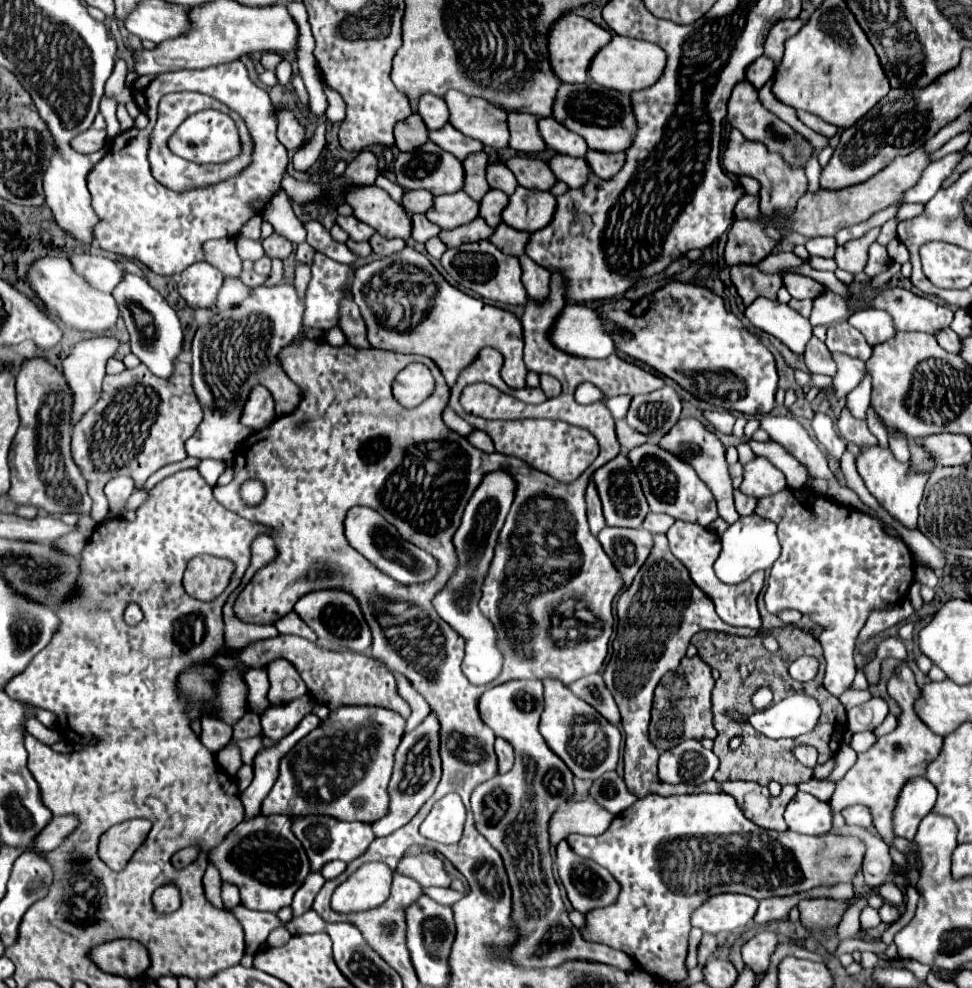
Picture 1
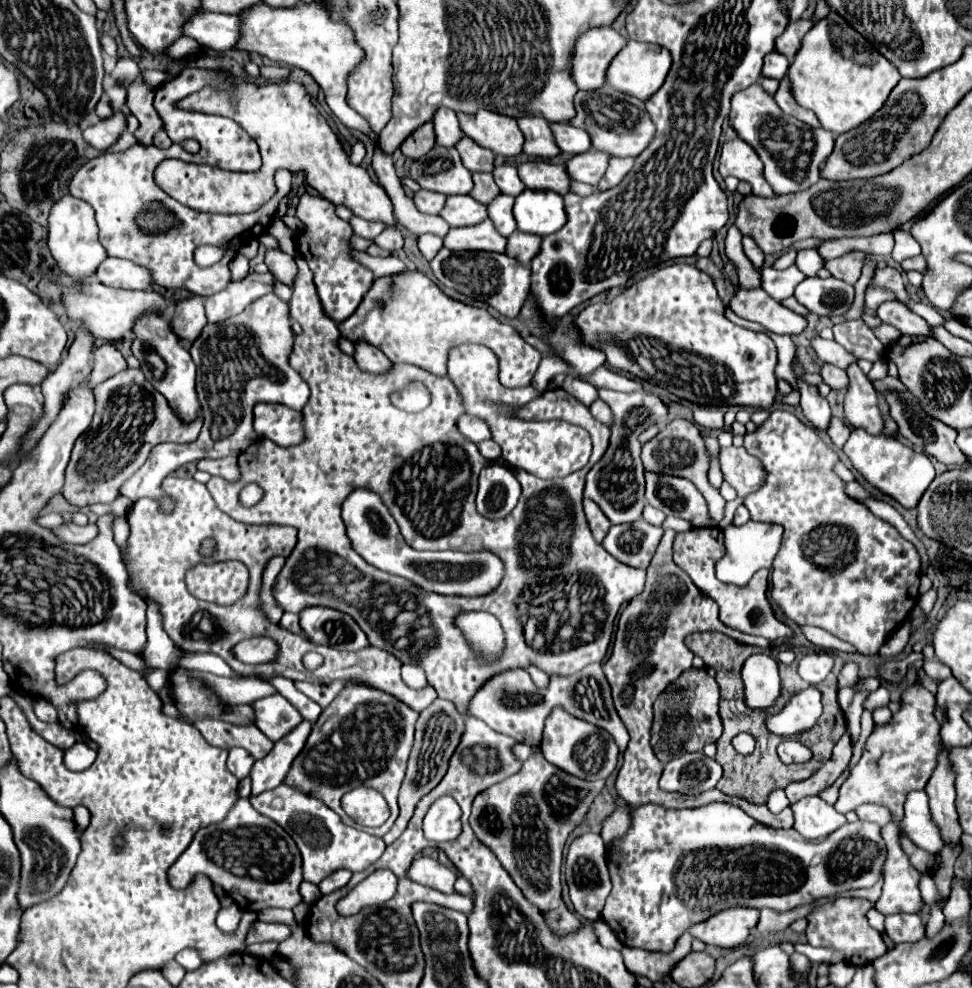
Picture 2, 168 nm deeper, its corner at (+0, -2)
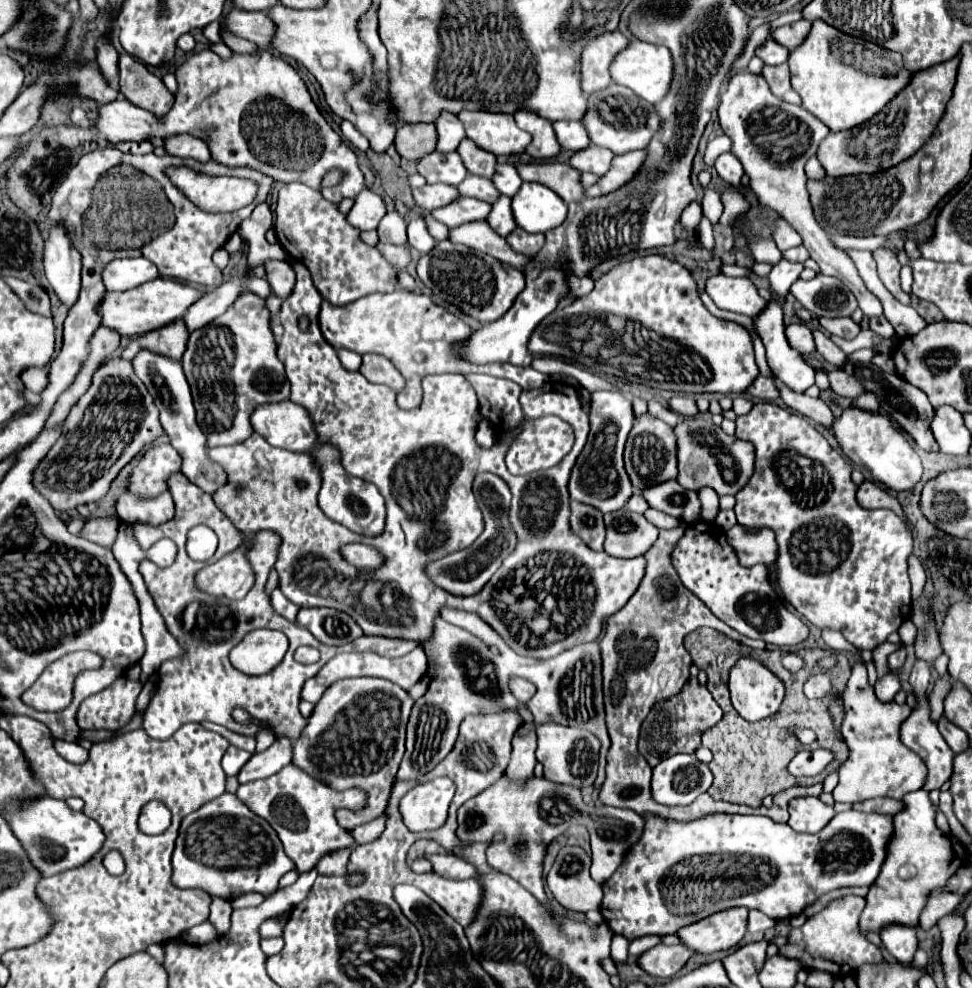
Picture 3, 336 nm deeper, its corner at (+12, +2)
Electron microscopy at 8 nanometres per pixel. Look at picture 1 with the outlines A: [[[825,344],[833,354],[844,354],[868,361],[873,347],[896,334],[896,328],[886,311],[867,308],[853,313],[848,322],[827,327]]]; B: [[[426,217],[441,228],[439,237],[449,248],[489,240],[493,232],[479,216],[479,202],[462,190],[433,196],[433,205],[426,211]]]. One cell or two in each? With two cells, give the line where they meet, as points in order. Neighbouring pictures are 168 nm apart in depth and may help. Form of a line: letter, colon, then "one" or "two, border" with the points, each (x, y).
A: two, border (848, 322), (861, 334), (872, 347)
B: two, border (478, 216), (476, 215), (463, 224), (441, 230)

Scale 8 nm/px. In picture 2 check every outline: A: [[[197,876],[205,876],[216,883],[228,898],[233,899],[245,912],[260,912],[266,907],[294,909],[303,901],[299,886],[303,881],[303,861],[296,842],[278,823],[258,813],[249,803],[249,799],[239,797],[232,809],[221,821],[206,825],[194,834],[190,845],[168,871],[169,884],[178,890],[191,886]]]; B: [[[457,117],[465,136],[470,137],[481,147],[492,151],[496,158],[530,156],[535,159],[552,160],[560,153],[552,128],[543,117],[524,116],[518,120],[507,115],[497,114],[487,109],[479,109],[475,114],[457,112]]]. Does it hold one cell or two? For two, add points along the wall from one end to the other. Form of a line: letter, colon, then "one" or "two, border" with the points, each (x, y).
A: one
B: two, border (517, 120), (519, 129), (524, 137), (522, 145), (523, 154)

